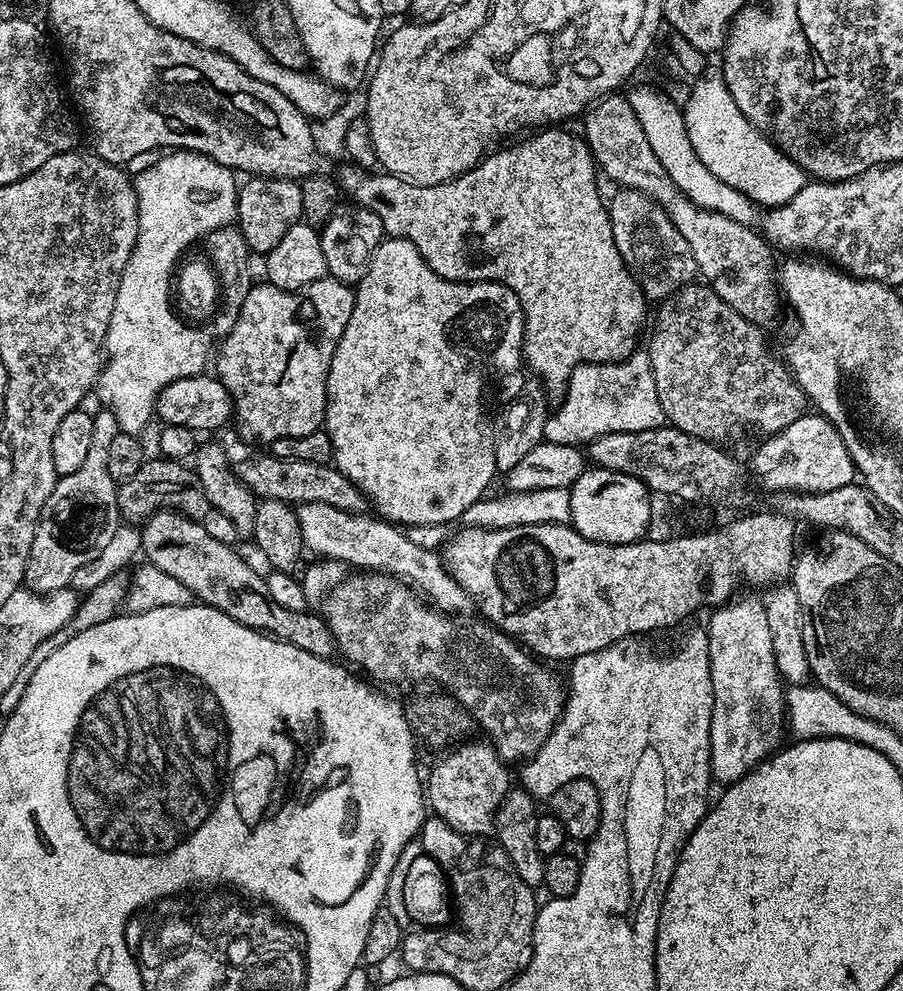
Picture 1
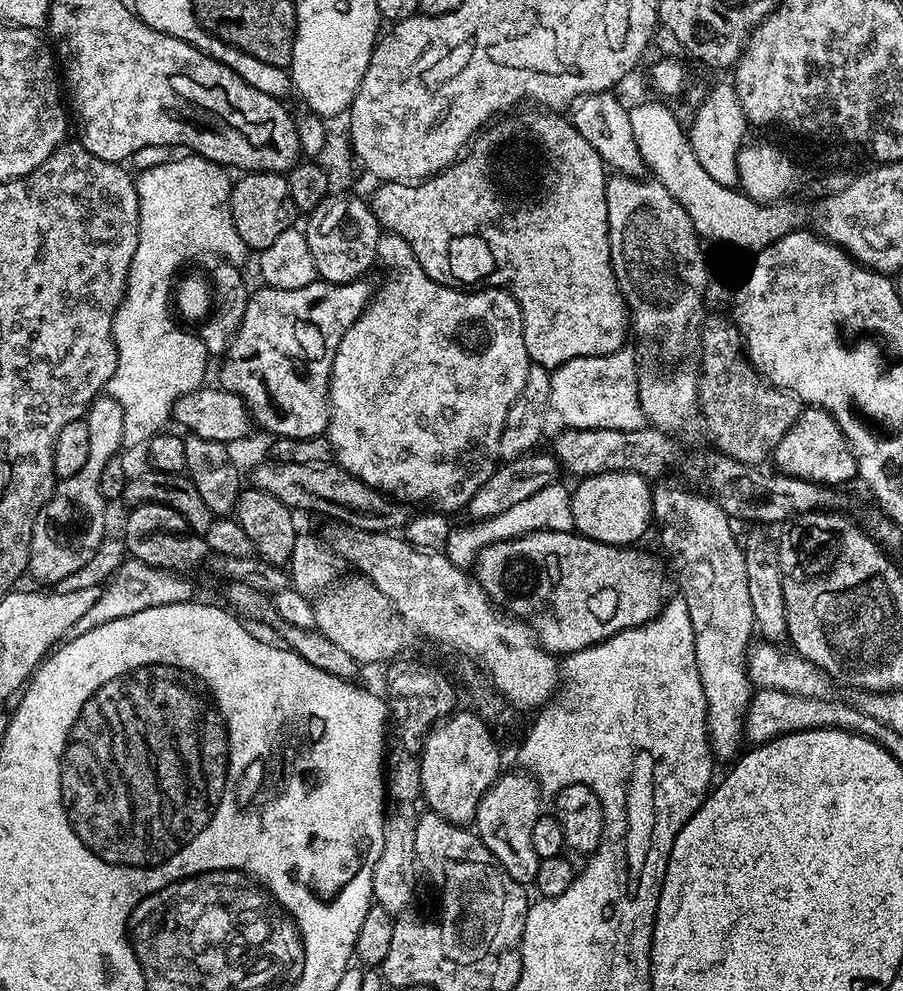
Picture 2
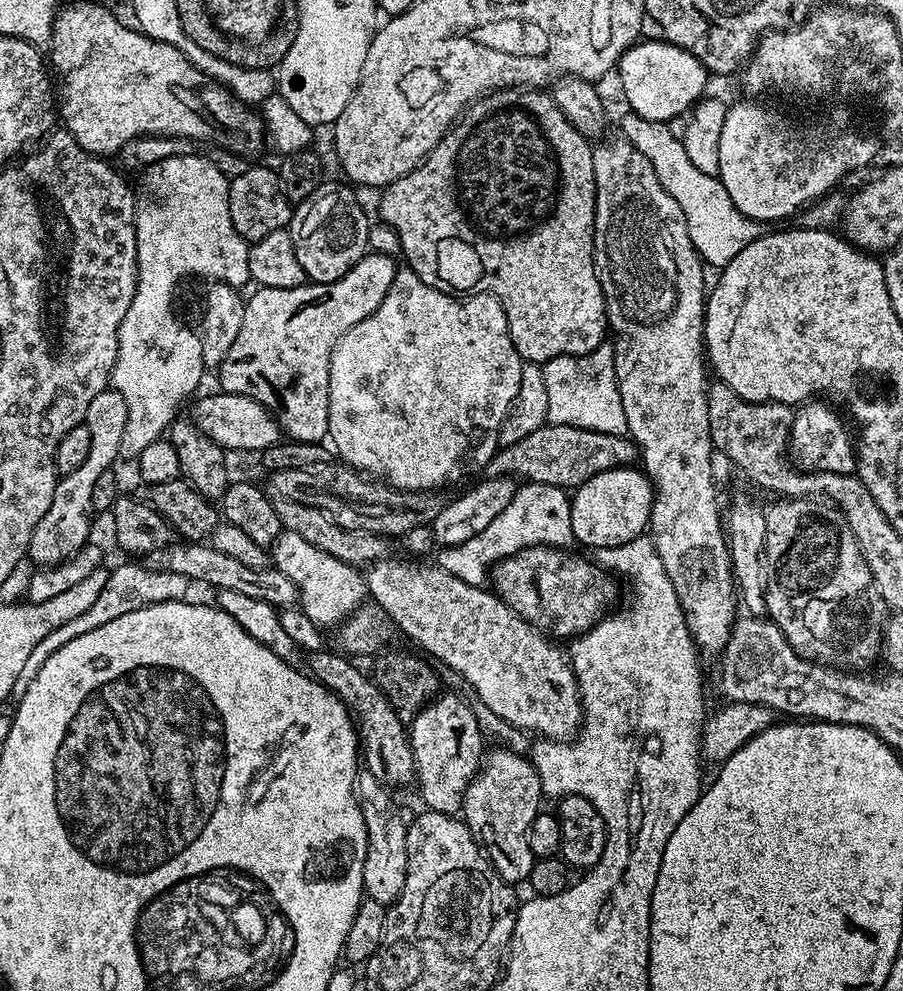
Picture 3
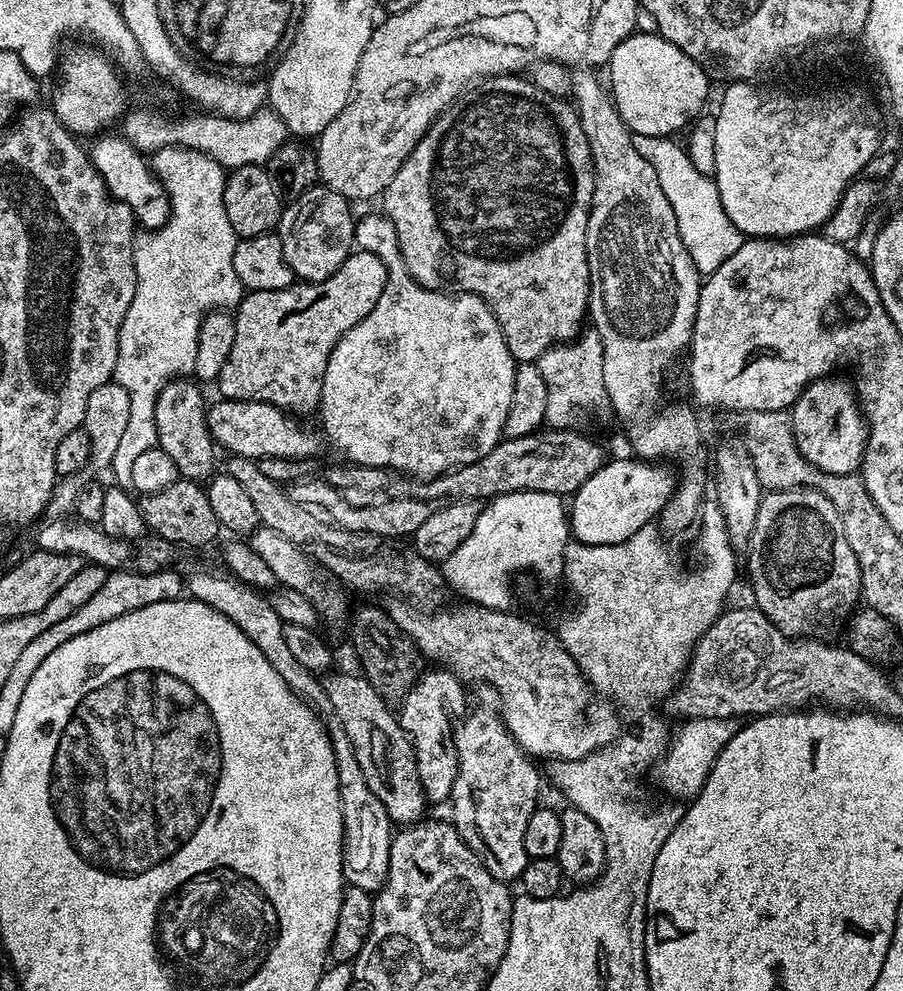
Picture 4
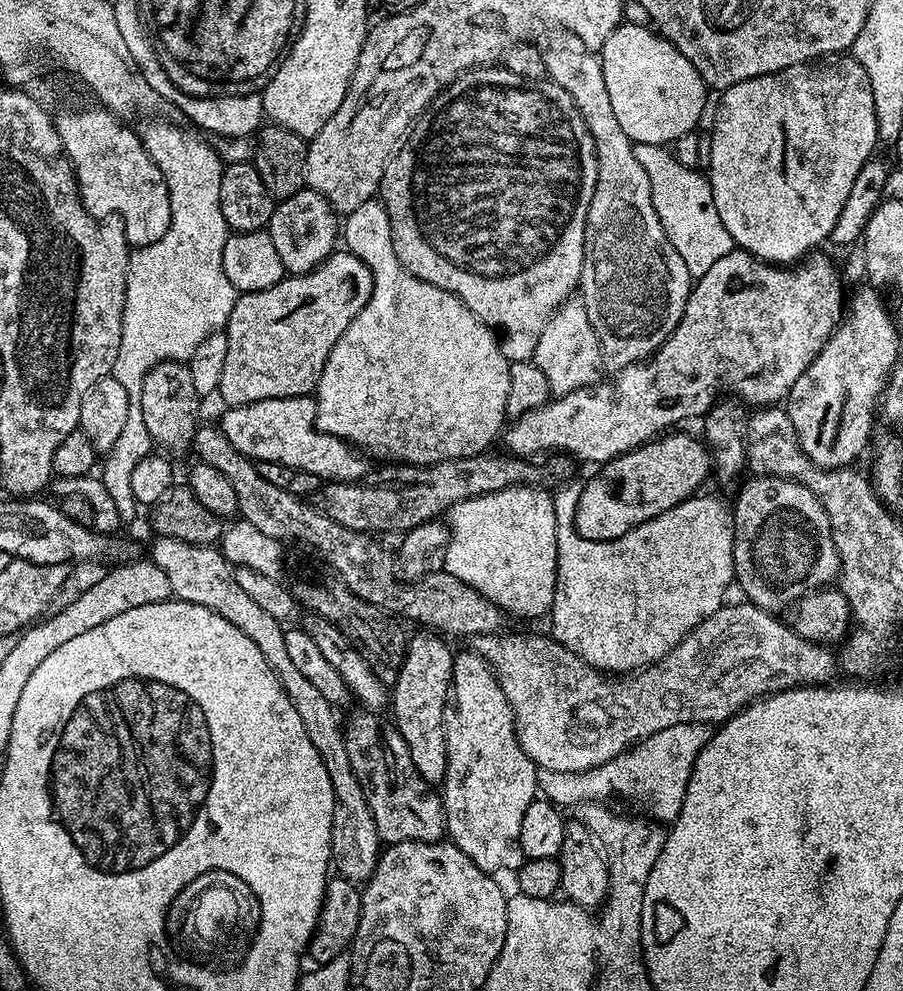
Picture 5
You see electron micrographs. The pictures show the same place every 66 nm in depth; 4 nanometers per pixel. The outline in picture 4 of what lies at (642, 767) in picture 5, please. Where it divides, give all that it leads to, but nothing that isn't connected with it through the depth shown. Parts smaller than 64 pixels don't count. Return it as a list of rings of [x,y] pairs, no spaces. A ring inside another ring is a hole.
[[[697,716],[683,721],[684,724],[671,737],[662,759],[655,765],[656,780],[669,792],[669,797],[688,796],[695,798],[700,792],[700,788],[706,782],[718,754],[734,738],[738,724],[735,719],[726,718],[706,718]]]

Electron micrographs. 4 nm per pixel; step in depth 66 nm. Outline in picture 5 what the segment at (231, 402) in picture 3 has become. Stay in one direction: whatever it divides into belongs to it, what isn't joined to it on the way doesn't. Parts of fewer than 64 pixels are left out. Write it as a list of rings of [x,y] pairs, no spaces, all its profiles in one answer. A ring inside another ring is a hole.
[[[291,396],[290,398],[266,398],[253,404],[237,403],[218,421],[220,431],[226,434],[228,441],[244,456],[253,462],[282,462],[282,466],[294,466],[294,470],[306,470],[306,474],[318,474],[322,482],[352,483],[361,480],[370,471],[369,457],[359,448],[347,444],[316,428],[316,401],[312,396]]]

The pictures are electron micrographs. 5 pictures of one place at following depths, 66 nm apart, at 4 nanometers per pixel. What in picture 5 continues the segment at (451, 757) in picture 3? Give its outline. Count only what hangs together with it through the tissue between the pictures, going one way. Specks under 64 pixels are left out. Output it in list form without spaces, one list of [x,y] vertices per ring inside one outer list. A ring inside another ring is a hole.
[[[420,630],[420,633],[409,639],[407,648],[404,649],[404,661],[400,667],[400,672],[396,676],[394,683],[390,688],[390,713],[391,719],[396,725],[396,729],[402,734],[406,746],[410,750],[410,758],[422,774],[426,783],[433,786],[440,786],[444,783],[446,766],[448,765],[448,751],[446,750],[446,738],[444,737],[444,726],[446,723],[446,707],[444,703],[449,703],[450,693],[452,691],[452,662],[454,652],[451,652],[445,641],[441,639],[435,631]]]

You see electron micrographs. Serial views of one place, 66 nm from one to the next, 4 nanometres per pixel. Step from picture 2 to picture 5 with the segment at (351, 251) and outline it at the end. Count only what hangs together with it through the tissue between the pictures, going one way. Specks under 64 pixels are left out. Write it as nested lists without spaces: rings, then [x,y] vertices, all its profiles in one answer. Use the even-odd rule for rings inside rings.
[[[309,187],[300,189],[298,194],[276,204],[266,231],[277,248],[284,270],[289,275],[304,275],[315,271],[328,256],[332,255],[338,244],[337,213],[325,196]]]

